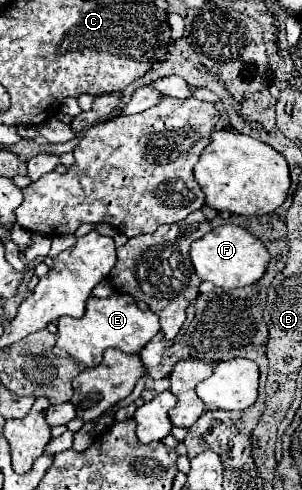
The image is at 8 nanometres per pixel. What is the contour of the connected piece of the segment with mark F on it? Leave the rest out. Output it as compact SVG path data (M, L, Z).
M220 225L206 233L204 237L196 239L190 247L190 259L196 269L196 275L202 281L212 281L216 287L222 289L234 289L234 287L246 287L256 283L270 261L270 253L264 249L262 241L254 237L250 231L238 225Z

